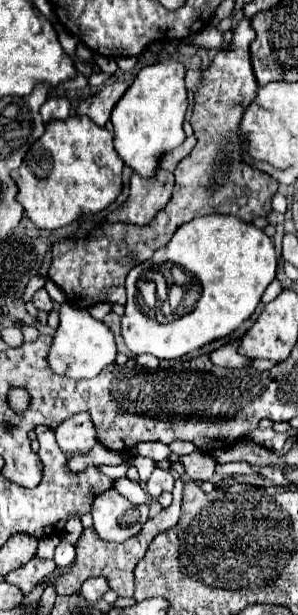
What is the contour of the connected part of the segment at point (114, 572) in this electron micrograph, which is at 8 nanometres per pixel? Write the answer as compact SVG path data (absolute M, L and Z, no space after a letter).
M181 479L175 480L174 488L172 490L173 501L168 509L160 511L160 515L156 519L148 519L146 525L140 529L140 533L136 533L134 537L130 537L128 541L124 543L108 543L108 541L102 541L96 533L94 527L90 529L84 529L82 537L78 539L78 543L74 545L76 547L76 561L72 565L70 571L64 571L64 573L58 573L52 577L50 583L44 583L40 581L38 587L48 587L52 585L56 589L58 595L76 595L80 591L80 585L90 579L90 577L104 577L110 585L110 589L114 593L118 593L118 597L132 597L134 595L134 567L136 563L144 557L150 541L160 533L160 531L166 531L170 527L174 527L178 523L178 517L181 513L181 501L182 501L182 492L183 492L184 483Z

